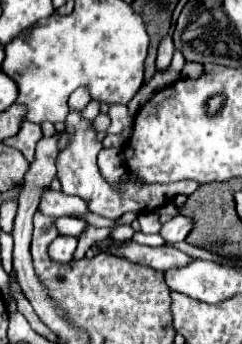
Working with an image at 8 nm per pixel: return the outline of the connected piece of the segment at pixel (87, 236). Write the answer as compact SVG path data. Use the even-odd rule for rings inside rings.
M89 225L78 238L78 245L73 259L79 260L85 257L86 251L93 245L93 243L107 238L110 231L110 228L96 228Z

